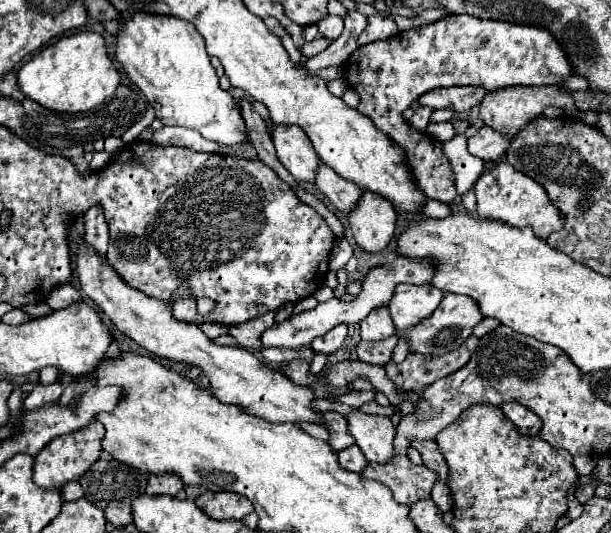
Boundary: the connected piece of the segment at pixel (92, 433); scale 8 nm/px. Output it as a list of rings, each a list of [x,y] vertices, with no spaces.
[[[94,419],[86,427],[52,439],[44,451],[40,451],[34,457],[34,483],[40,487],[62,487],[66,481],[78,481],[92,463],[98,461],[102,451],[102,439],[104,439],[104,427]]]

